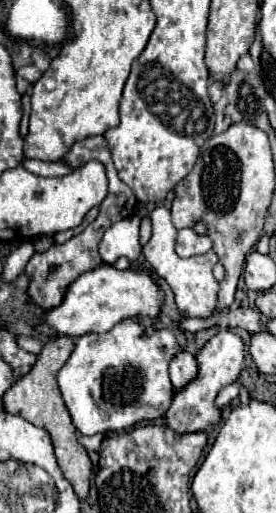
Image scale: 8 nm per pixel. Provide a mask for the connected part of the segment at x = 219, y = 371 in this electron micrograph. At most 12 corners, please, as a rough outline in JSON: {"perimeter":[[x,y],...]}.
{"perimeter":[[219,332],[197,354],[197,378],[173,394],[167,426],[217,424],[213,400],[239,378],[243,340]]}

